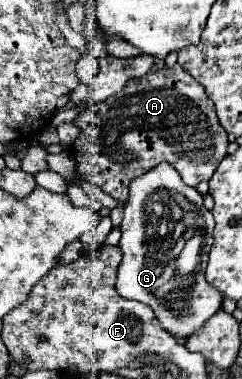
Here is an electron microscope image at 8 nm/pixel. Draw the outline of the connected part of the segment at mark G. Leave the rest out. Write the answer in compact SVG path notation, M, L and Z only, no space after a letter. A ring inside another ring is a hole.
M161 163L155 169L143 173L141 177L131 181L129 201L123 209L123 225L121 225L121 251L123 263L119 265L117 275L117 291L125 299L141 301L155 311L155 317L171 335L189 337L195 329L203 327L209 317L221 311L223 293L215 291L205 281L205 265L207 253L201 253L201 261L195 271L187 275L175 275L177 261L177 243L187 231L205 233L207 229L207 253L211 249L213 235L213 215L203 207L203 197L197 189L187 187L181 175L169 165ZM199 225L199 227L197 227Z

